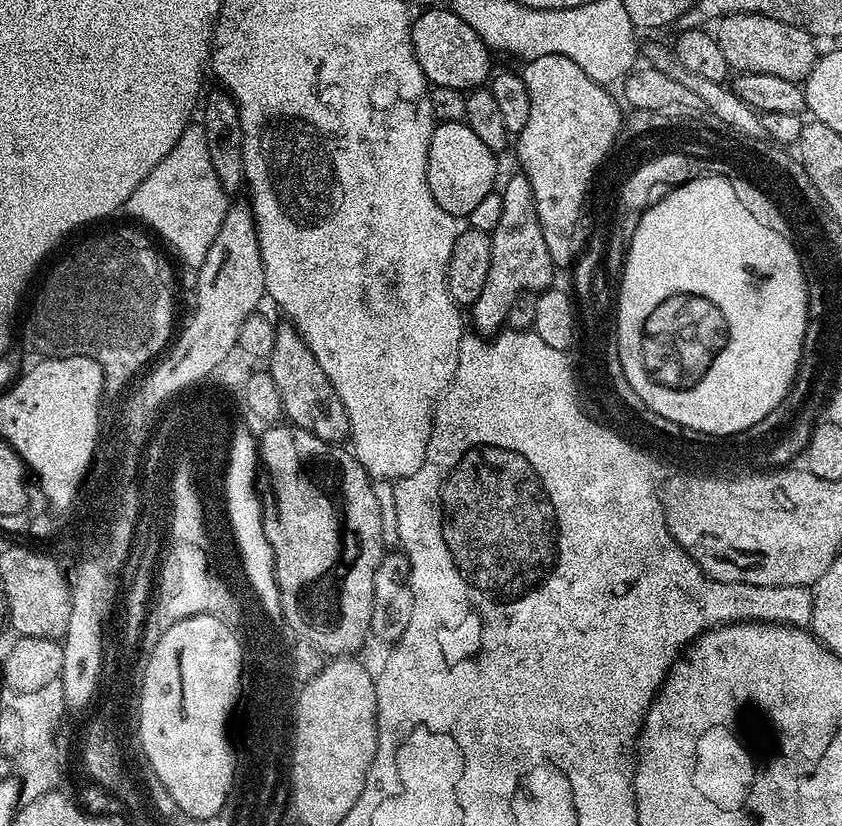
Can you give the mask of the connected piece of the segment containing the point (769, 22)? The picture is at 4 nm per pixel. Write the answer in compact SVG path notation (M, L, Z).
M743 12L733 16L725 16L715 25L714 35L722 55L726 57L729 69L740 71L740 74L774 74L777 78L786 78L790 82L800 84L807 80L818 59L817 41L806 30L798 26L790 26L786 22L778 22L778 18L766 18L758 14Z

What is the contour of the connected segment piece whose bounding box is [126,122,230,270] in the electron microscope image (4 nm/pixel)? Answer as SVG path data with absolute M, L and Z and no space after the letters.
M192 122L182 138L174 142L174 150L170 150L170 154L146 174L138 190L130 194L126 212L133 216L133 221L149 224L192 270L196 270L206 258L206 250L210 250L210 242L214 242L229 207L229 197L219 184L210 160L206 130L200 122Z

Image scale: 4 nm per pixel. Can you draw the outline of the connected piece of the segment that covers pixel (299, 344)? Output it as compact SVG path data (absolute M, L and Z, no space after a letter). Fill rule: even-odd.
M277 323L275 332L276 341L266 368L274 378L274 386L278 386L284 416L296 427L322 438L328 444L347 441L350 433L346 406L342 406L342 398L338 398L330 378L326 378L322 366L318 366L318 358L314 358L304 339L291 324Z

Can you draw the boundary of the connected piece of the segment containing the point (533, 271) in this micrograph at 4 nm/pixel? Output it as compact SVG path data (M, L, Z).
M515 174L508 181L505 182L504 188L500 192L502 198L502 219L499 220L496 229L490 233L492 237L492 249L490 250L490 274L486 274L486 286L482 286L482 294L478 294L478 298L470 306L470 312L472 312L472 320L470 316L470 324L472 324L477 333L485 338L491 338L496 335L497 332L501 331L505 327L508 315L510 314L510 306L514 306L514 302L517 297L521 294L539 294L544 291L545 288L549 287L553 283L552 272L554 273L554 265L550 258L550 250L546 250L546 238L542 234L542 226L538 222L538 210L534 206L534 198L532 197L532 191L530 190L530 182L522 174Z

